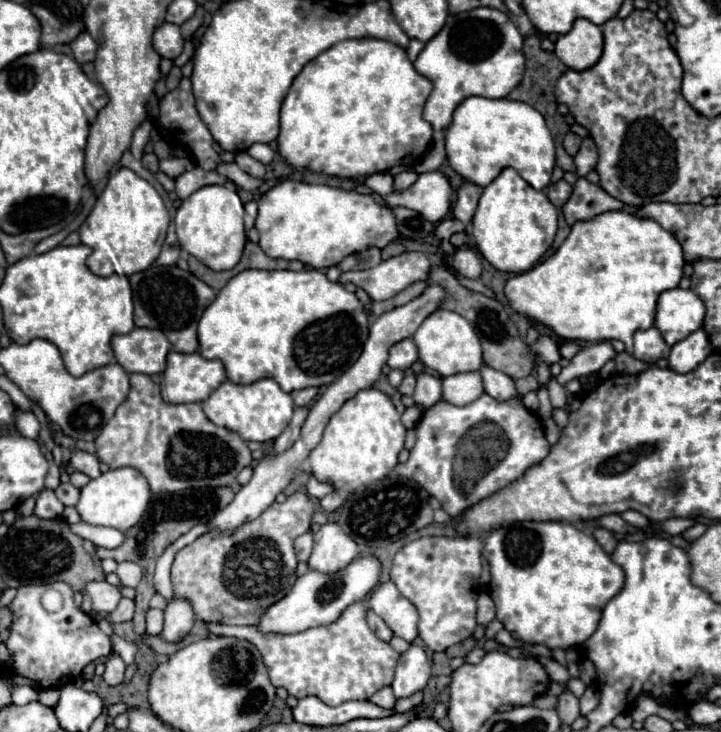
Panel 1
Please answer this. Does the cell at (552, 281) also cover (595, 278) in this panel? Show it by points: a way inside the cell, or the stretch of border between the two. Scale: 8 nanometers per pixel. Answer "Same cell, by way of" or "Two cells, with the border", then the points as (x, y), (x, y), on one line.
Same cell, by way of (573, 269)

